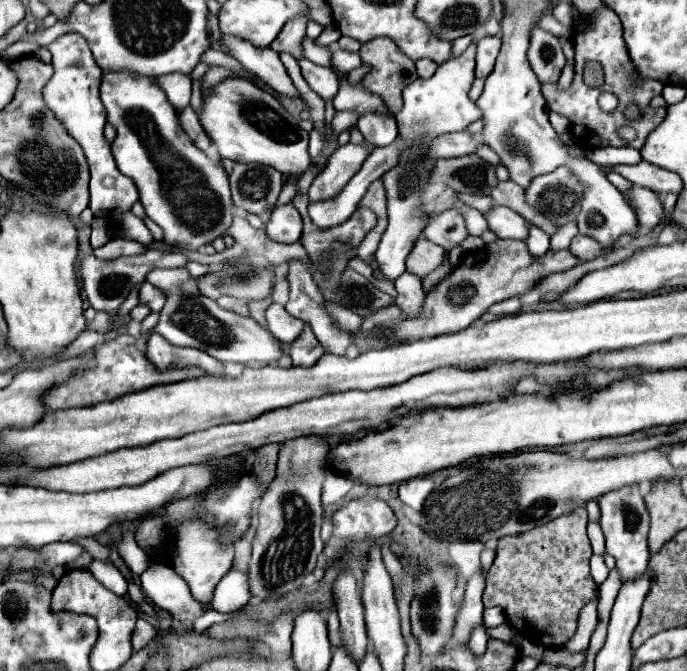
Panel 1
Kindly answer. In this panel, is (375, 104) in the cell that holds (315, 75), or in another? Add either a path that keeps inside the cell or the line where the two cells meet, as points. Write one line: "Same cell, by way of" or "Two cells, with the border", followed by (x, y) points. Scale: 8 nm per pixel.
Two cells, with the border (332, 101), (333, 98), (337, 95), (337, 92), (339, 91), (340, 75)

